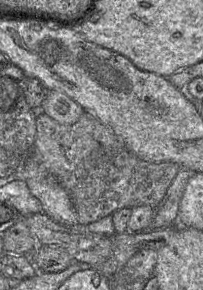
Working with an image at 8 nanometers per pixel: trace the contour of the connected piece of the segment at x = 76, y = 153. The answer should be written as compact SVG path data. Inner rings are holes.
M84 112L72 125L60 124L43 113L37 115L36 127L33 156L66 190L74 205L79 225L91 224L123 208L150 206L156 209L180 170L179 165L174 162L147 162L140 159L126 147L110 127L89 112Z

